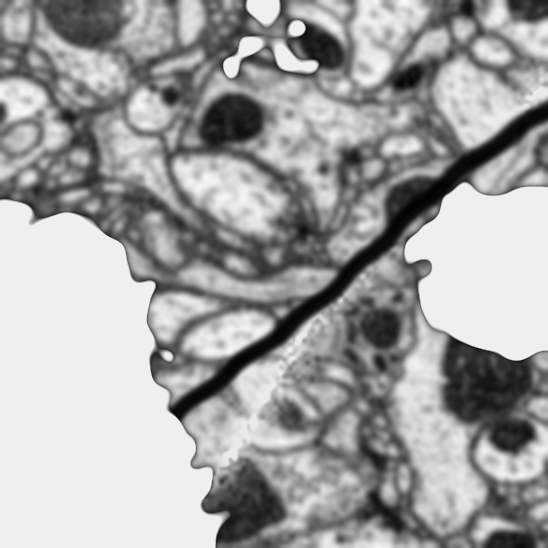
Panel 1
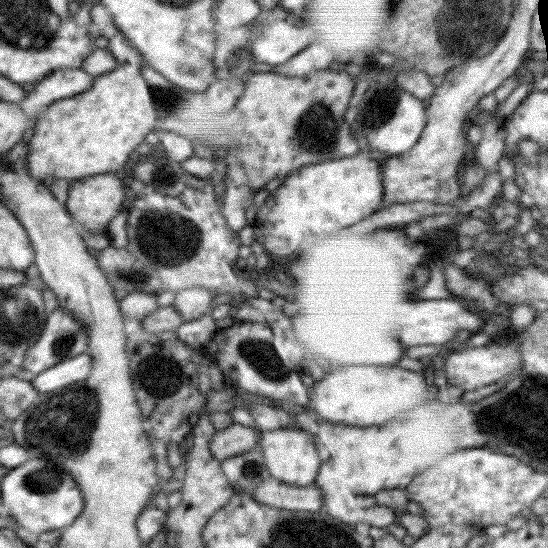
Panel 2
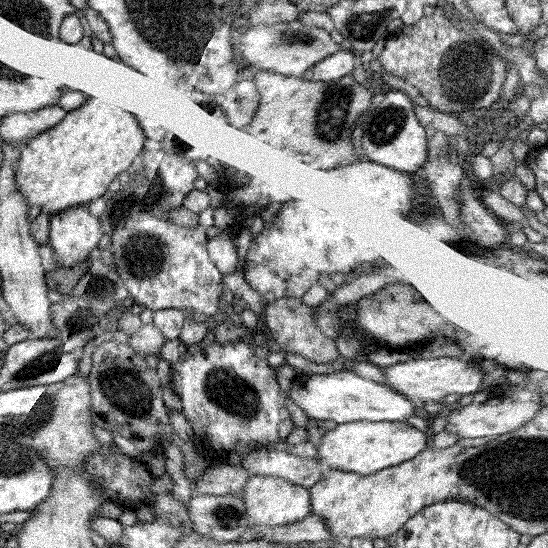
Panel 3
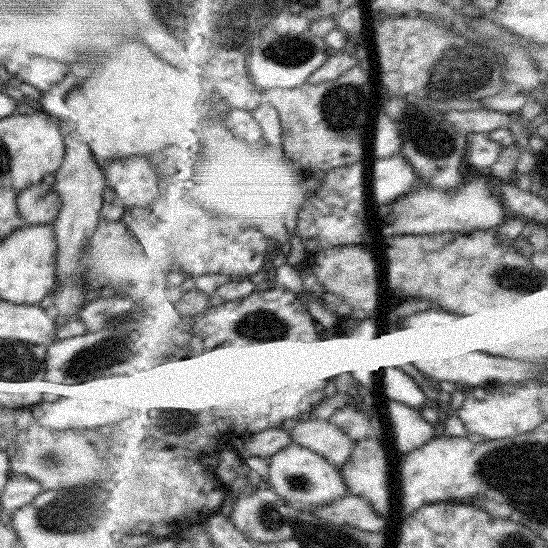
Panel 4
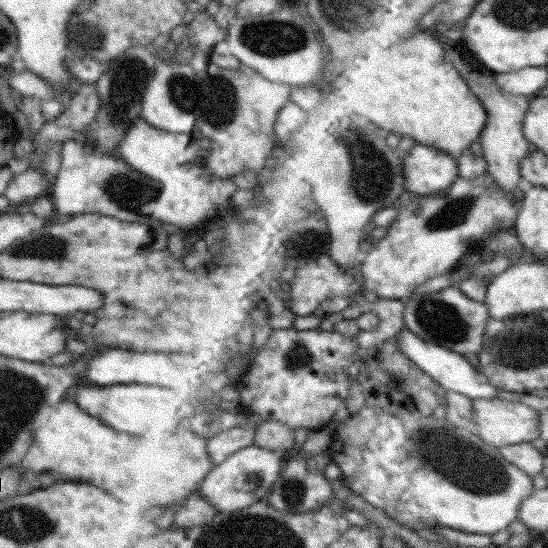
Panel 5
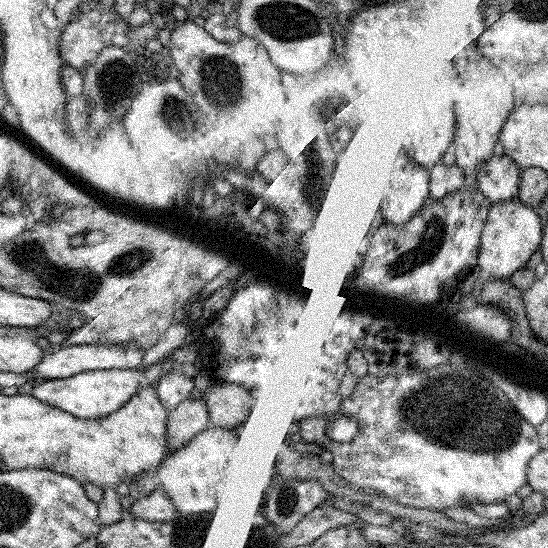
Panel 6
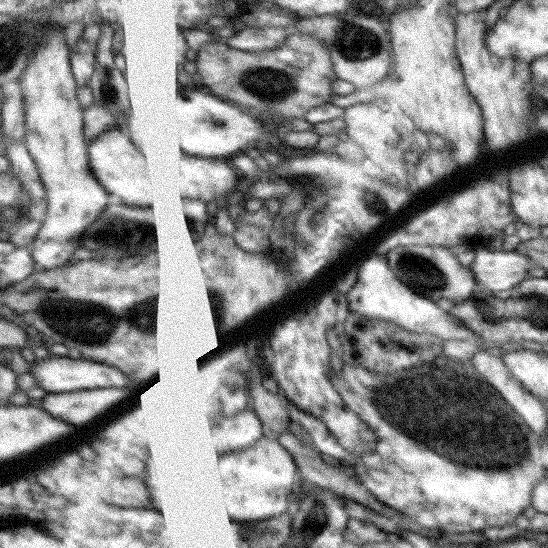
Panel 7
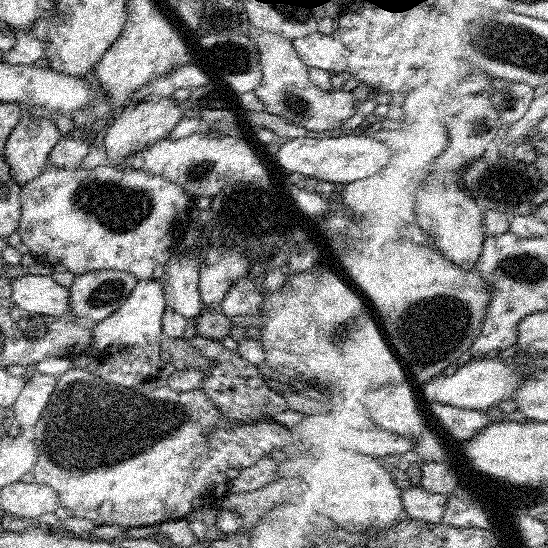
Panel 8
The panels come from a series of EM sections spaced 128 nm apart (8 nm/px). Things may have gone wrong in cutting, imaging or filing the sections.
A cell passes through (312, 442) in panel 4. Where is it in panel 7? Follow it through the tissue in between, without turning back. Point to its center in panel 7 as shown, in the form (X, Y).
(244, 430)

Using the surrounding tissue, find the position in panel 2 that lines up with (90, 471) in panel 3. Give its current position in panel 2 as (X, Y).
(131, 471)

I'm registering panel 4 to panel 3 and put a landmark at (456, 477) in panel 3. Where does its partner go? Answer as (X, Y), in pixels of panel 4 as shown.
(462, 476)

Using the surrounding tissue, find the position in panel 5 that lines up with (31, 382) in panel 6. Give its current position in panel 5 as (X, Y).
(72, 352)

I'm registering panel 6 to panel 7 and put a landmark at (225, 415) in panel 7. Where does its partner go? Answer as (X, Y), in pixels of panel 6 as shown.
(162, 414)

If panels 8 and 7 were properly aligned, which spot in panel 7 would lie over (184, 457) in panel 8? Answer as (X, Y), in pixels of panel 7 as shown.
(381, 455)

